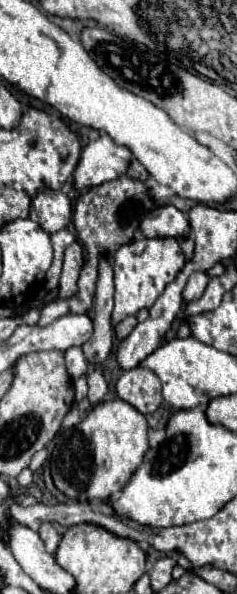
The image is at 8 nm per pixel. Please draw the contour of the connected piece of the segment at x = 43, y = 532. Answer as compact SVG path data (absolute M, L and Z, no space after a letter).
M44 523L38 533L40 533L40 537L42 537L44 545L46 545L46 551L48 553L54 553L56 547L58 547L58 543L60 543L60 535L58 535L56 527L52 523Z

